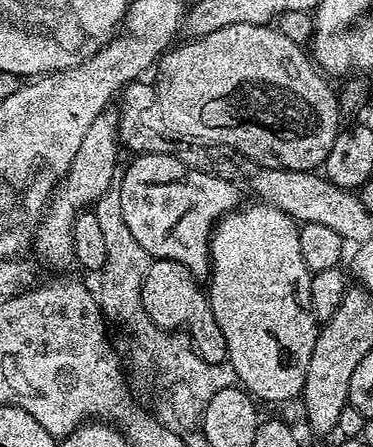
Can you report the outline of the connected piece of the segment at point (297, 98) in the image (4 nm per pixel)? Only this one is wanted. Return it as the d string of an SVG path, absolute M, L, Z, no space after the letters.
M233 23L233 27L221 27L221 31L209 31L209 35L184 42L159 58L159 82L153 92L157 113L159 109L164 121L160 122L174 136L229 143L242 157L264 169L315 171L322 166L339 134L341 110L336 90L331 90L332 82L320 72L300 42L289 39L277 27L249 23Z

